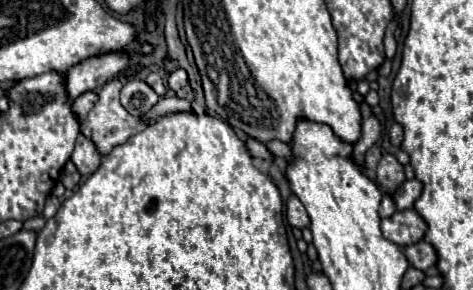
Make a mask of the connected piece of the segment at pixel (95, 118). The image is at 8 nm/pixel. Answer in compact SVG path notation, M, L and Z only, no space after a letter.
M109 80L91 112L81 122L81 132L91 138L101 156L107 156L115 146L125 144L129 136L141 132L145 122L131 116L120 102L123 85L119 80Z

